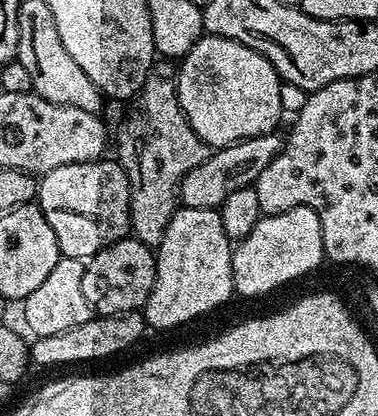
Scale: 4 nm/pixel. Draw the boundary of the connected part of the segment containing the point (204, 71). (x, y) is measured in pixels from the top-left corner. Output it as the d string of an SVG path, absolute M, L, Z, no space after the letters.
M204 35L201 36L200 40L194 43L194 47L190 47L190 51L186 54L186 56L179 58L178 65L180 65L180 70L175 70L174 73L176 78L176 98L182 107L182 111L186 115L186 119L190 123L190 127L194 127L194 131L198 135L198 139L202 139L209 147L232 145L236 141L245 141L251 137L266 135L277 128L276 124L280 121L280 85L282 86L282 78L280 74L276 72L273 65L258 51L254 51L250 47L246 47L234 39Z

